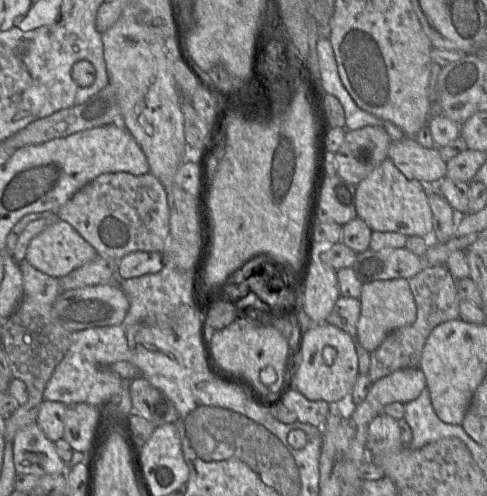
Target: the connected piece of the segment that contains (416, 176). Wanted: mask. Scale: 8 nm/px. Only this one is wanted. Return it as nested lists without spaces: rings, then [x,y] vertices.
[[[415,138],[391,141],[387,157],[407,179],[418,180],[429,189],[437,189],[437,184],[446,175],[446,162],[441,158],[439,148],[425,148]]]

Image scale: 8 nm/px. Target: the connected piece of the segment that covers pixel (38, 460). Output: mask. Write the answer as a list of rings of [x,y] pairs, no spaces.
[[[36,422],[17,431],[13,439],[13,458],[17,474],[66,474],[68,465],[57,453],[55,443]]]

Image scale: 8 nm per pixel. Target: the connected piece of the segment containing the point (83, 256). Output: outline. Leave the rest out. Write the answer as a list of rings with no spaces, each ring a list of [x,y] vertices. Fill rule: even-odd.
[[[59,220],[46,227],[31,239],[26,250],[25,259],[37,270],[60,278],[72,270],[95,259],[98,253],[68,222]]]

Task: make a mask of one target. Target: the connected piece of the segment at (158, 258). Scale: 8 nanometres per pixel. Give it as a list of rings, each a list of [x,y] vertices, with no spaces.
[[[135,251],[119,260],[119,273],[124,279],[157,273],[164,267],[164,256],[159,251]]]

